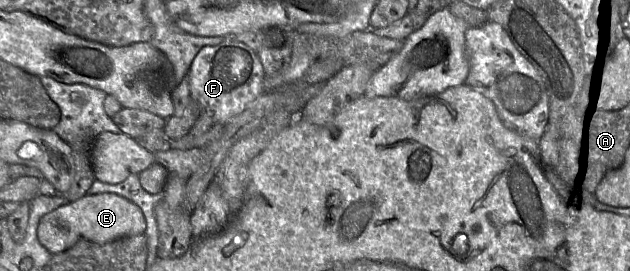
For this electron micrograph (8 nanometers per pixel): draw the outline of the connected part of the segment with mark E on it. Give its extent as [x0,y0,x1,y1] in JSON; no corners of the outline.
[37,193,145,255]

